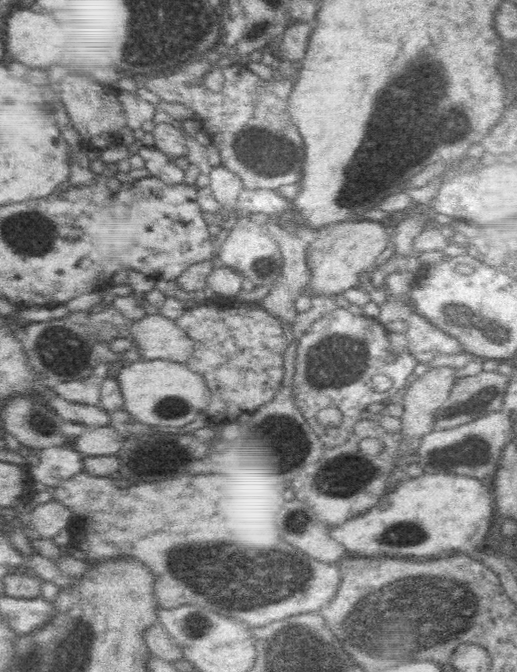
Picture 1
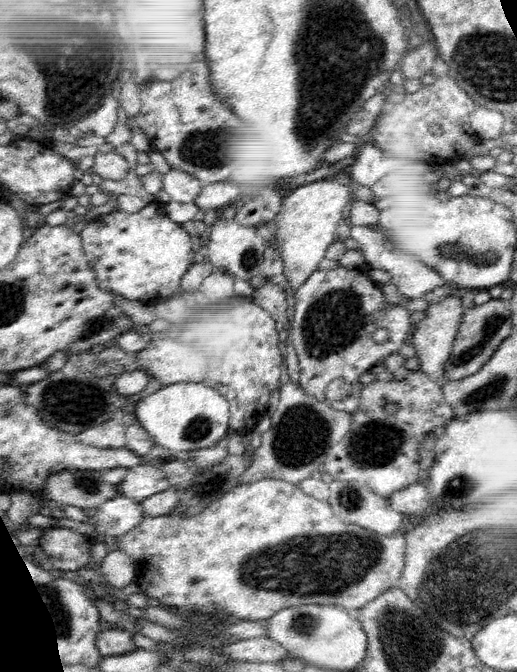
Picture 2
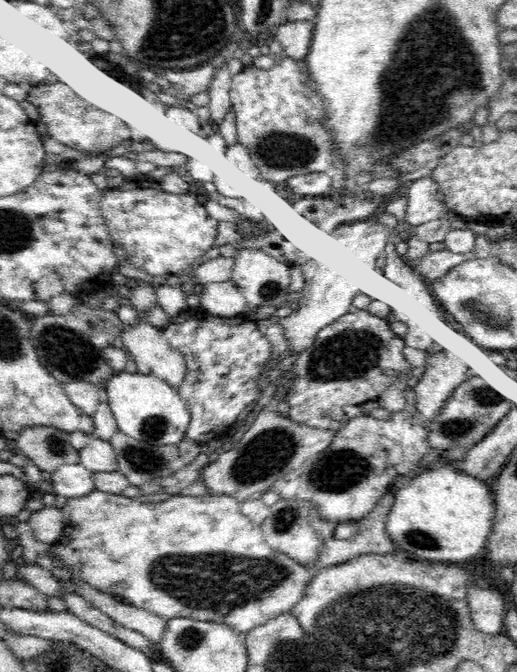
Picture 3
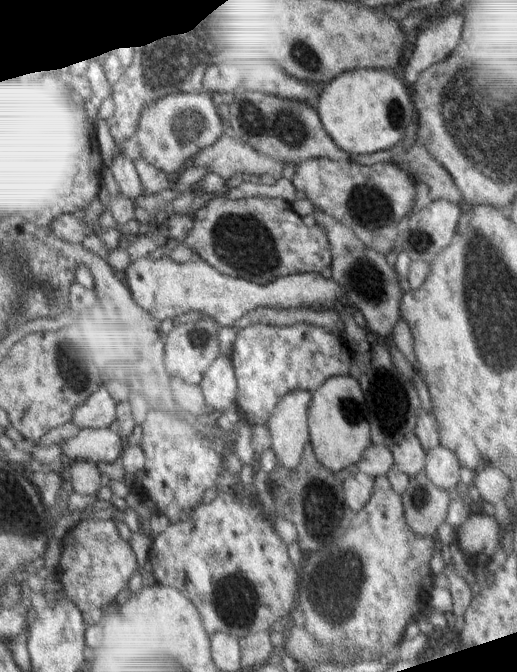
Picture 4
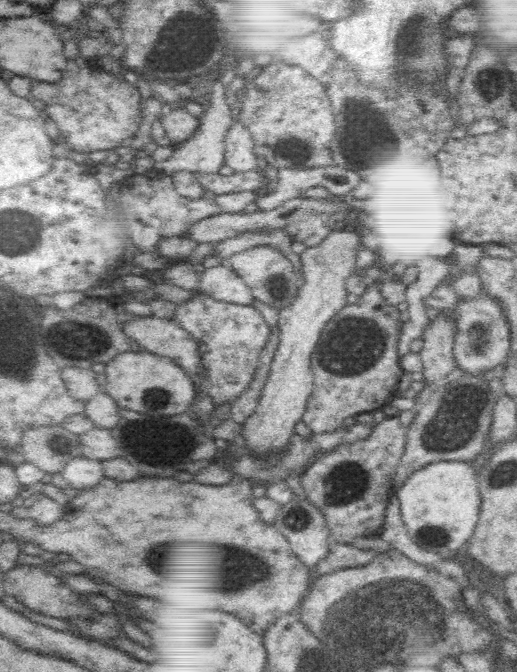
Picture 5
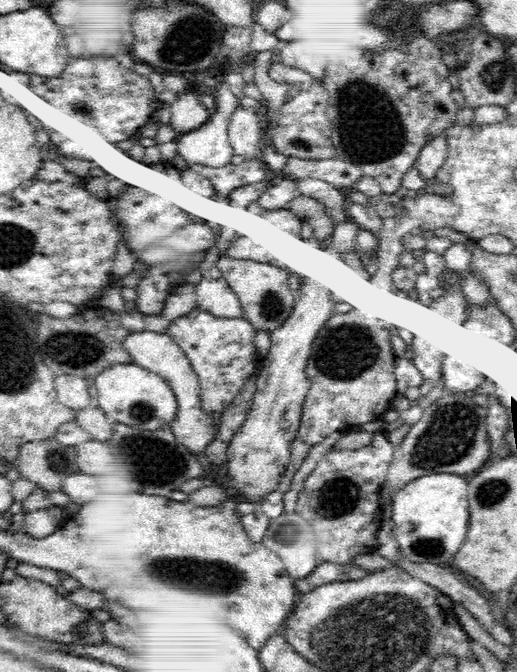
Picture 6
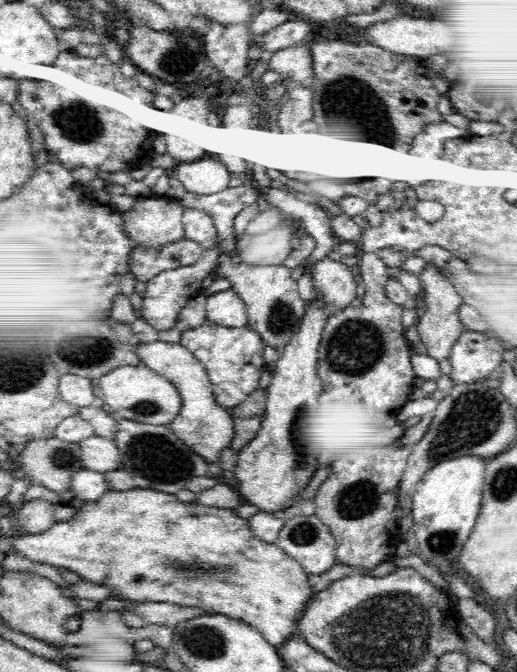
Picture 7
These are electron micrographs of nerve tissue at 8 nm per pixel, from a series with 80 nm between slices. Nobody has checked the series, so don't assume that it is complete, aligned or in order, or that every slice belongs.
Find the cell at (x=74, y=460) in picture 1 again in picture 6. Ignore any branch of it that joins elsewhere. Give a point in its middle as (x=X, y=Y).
(x=81, y=487)

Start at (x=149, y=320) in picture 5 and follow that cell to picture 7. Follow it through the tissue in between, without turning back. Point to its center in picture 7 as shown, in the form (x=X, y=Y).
(x=205, y=427)

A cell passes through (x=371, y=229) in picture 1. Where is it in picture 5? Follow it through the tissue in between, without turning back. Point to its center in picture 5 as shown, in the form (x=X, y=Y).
(x=283, y=403)

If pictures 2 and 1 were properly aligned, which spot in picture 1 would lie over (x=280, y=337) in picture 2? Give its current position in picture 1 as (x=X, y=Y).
(x=282, y=353)

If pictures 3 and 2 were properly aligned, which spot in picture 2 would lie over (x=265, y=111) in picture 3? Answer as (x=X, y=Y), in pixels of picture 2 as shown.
(x=185, y=119)

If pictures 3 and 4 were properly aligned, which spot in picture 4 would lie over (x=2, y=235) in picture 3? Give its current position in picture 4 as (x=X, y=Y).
(x=239, y=600)

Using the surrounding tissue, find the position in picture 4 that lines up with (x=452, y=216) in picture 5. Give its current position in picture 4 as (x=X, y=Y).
(x=84, y=190)

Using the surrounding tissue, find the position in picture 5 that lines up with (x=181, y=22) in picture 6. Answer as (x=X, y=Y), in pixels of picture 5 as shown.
(x=175, y=31)

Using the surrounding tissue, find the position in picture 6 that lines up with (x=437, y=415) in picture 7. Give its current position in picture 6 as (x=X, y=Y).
(x=419, y=428)

